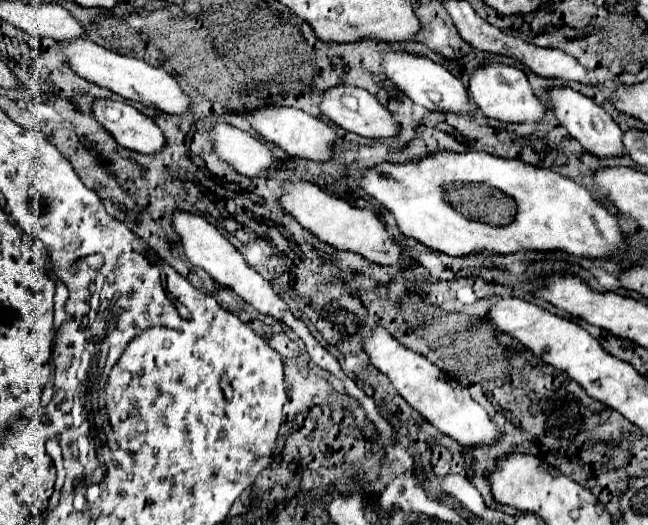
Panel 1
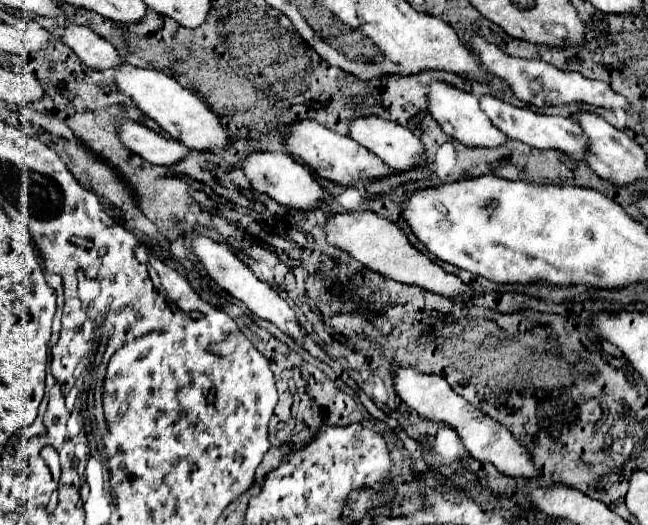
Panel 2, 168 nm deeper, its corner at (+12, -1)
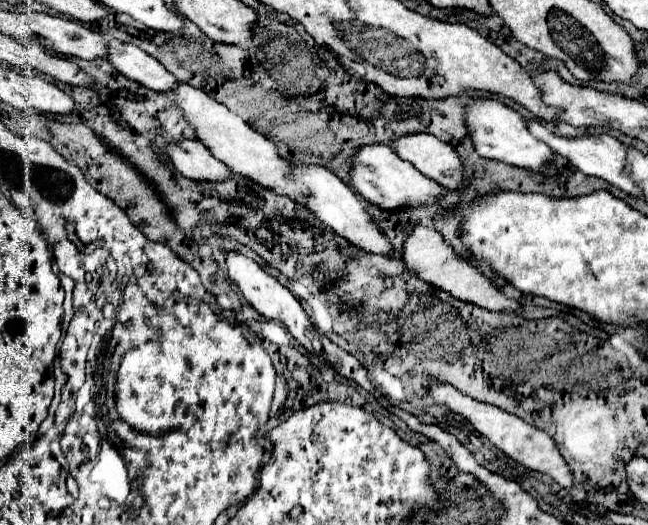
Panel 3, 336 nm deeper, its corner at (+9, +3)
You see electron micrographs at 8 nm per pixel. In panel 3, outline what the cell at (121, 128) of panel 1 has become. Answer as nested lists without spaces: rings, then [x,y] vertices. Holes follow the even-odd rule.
[[[179,141],[177,145],[167,147],[167,155],[173,161],[175,169],[193,181],[225,181],[231,177],[231,169],[215,159],[211,151],[199,141]]]

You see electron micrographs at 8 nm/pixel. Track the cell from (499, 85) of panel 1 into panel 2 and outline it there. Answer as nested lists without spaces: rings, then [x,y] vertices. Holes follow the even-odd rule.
[[[482,95],[478,101],[480,101],[482,111],[492,121],[492,125],[498,127],[500,131],[504,131],[510,139],[518,139],[536,149],[560,149],[560,151],[568,153],[570,157],[582,161],[582,153],[586,149],[586,137],[582,135],[582,129],[572,119],[542,115],[542,113],[532,111],[530,107],[520,109],[520,107],[514,107],[512,103],[506,103],[506,101],[502,101],[498,97],[490,97],[490,95]]]

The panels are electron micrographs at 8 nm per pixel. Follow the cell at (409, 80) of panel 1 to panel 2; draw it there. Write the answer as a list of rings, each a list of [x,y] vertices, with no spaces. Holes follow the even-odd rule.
[[[430,81],[428,83],[428,93],[426,93],[426,99],[428,99],[428,109],[426,113],[430,117],[436,119],[436,123],[440,125],[440,129],[452,137],[452,139],[458,139],[462,141],[464,145],[470,145],[470,147],[498,147],[502,145],[508,137],[498,131],[490,119],[484,115],[484,111],[480,109],[478,105],[478,97],[468,93],[468,91],[462,91],[462,89],[456,89],[454,85],[446,83],[446,81]]]

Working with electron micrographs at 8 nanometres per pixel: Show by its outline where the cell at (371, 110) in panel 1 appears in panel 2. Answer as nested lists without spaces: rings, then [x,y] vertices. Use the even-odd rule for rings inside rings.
[[[360,115],[350,121],[350,137],[354,141],[360,141],[366,149],[370,149],[374,155],[378,155],[388,167],[392,169],[410,169],[410,167],[424,167],[424,145],[418,137],[414,137],[406,127],[392,123],[388,119],[382,119],[378,115]]]

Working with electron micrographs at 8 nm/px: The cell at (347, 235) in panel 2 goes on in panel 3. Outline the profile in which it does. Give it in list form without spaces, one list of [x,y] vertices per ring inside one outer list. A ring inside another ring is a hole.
[[[417,225],[415,231],[407,237],[403,251],[401,251],[401,259],[405,261],[407,269],[413,271],[415,275],[419,275],[423,281],[435,285],[437,289],[447,291],[449,295],[467,301],[467,303],[475,303],[483,309],[489,311],[519,311],[519,301],[507,297],[495,283],[491,283],[491,279],[487,279],[469,259],[461,257],[447,241],[445,237],[435,229],[435,227],[423,227]]]

